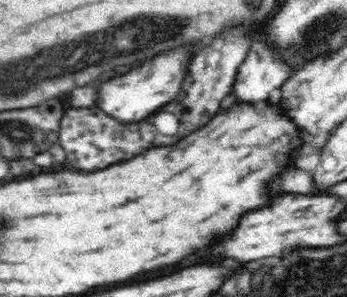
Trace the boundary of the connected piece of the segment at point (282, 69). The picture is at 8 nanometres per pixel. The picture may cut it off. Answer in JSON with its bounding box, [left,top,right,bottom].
[229,41,290,106]

